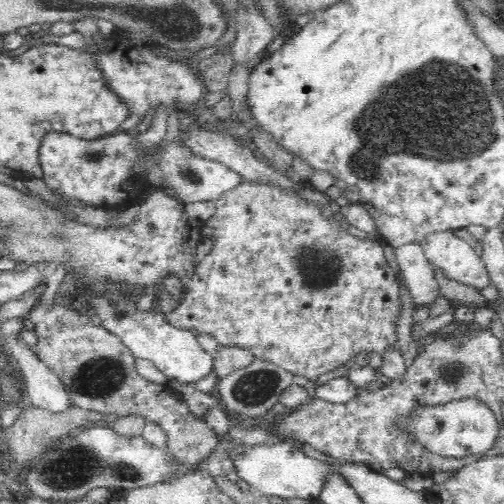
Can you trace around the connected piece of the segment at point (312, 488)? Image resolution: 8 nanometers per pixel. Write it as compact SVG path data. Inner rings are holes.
M292 440L280 441L276 444L262 443L243 448L244 453L233 459L239 478L245 480L251 489L267 496L317 499L322 485L322 476L330 470L326 461L320 461L305 455L301 445Z

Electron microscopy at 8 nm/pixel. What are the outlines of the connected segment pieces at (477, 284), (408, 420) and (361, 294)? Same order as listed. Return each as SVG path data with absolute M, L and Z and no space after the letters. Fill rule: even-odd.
M434 232L426 234L420 244L430 265L442 268L446 277L478 290L490 285L486 266L464 233Z
M475 398L444 404L415 404L407 414L395 415L391 422L406 444L422 445L431 453L446 458L462 458L469 454L481 457L483 452L490 450L499 434L494 413Z
M244 181L232 190L226 191L215 200L215 213L212 218L205 221L201 228L203 238L216 236L212 252L195 266L193 278L184 286L183 300L177 308L166 316L168 323L182 329L195 329L198 333L214 337L222 346L240 347L250 349L254 358L273 362L276 366L284 368L293 375L303 376L309 381L318 379L326 372L346 365L362 352L375 352L380 355L389 347L397 347L397 324L401 315L401 302L399 298L399 284L392 266L386 262L383 244L372 239L362 239L348 233L337 221L328 218L320 205L302 199L296 191L278 189L276 186L263 185Z

